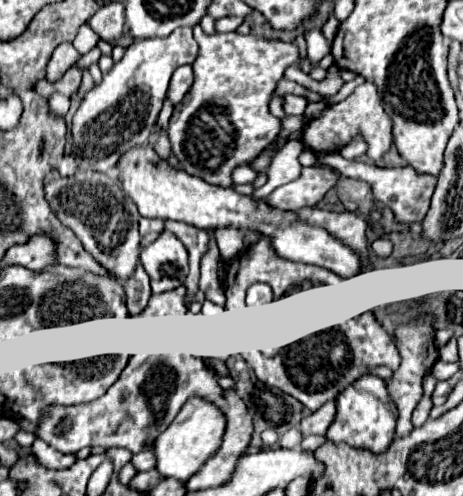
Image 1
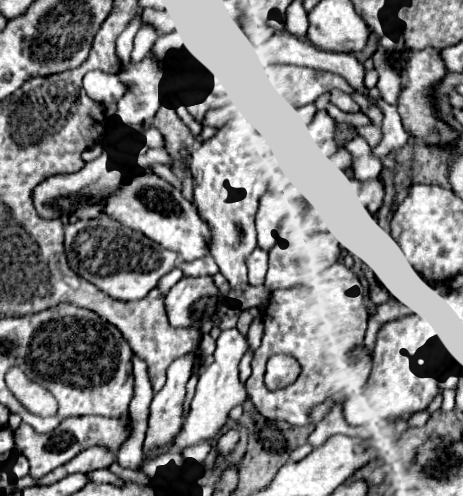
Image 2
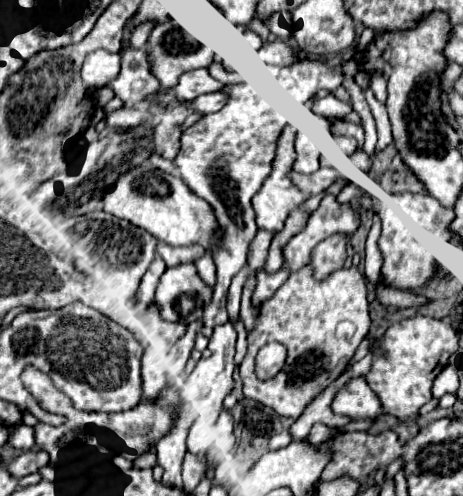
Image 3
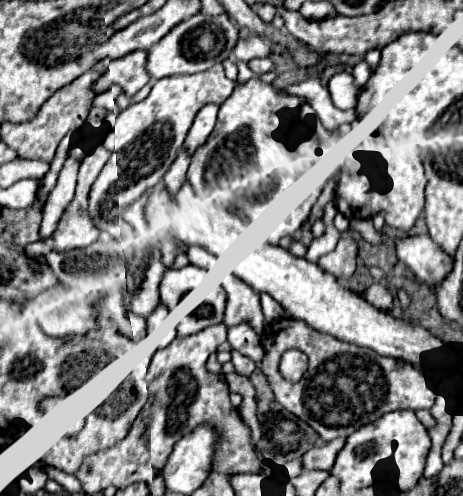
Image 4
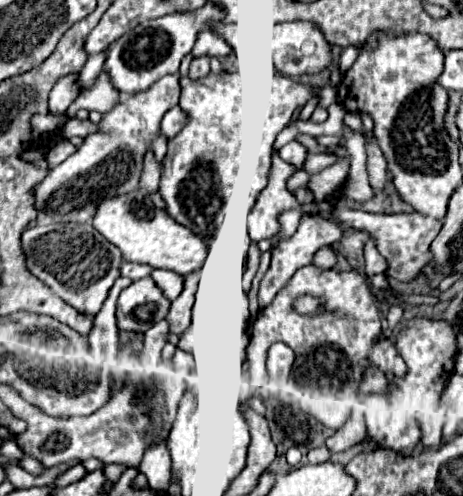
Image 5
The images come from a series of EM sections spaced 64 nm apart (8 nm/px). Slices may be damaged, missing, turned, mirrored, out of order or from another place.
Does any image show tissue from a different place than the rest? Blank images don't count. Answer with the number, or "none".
none

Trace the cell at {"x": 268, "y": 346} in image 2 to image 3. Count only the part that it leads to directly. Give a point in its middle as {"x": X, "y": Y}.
{"x": 324, "y": 324}

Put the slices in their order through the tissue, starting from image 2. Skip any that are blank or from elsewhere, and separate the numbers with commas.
2, 3, 5, 1, 4

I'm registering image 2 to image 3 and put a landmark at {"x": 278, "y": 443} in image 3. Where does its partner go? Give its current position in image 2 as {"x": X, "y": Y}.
{"x": 291, "y": 456}

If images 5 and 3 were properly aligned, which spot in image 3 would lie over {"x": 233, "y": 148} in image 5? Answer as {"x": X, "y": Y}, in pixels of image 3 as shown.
{"x": 260, "y": 136}

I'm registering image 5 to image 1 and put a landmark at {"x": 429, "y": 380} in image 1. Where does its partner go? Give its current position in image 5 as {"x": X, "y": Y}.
{"x": 441, "y": 396}

